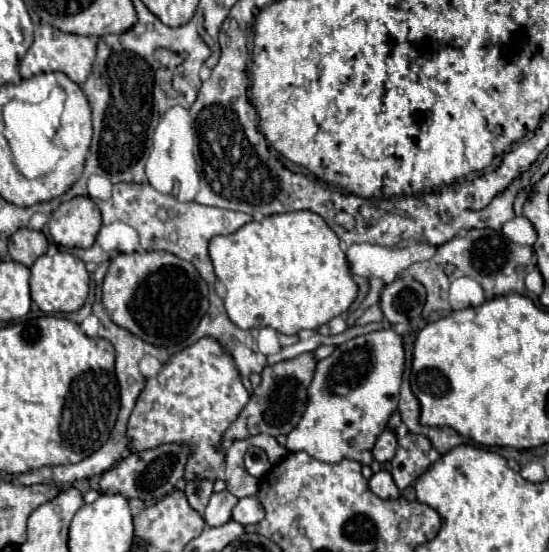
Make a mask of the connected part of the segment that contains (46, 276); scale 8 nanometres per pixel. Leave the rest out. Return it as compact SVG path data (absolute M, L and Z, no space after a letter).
M56 252L54 256L40 256L32 264L32 276L30 276L30 292L32 300L38 304L38 308L46 314L52 312L76 312L82 308L86 296L88 296L88 270L84 262L68 252Z

